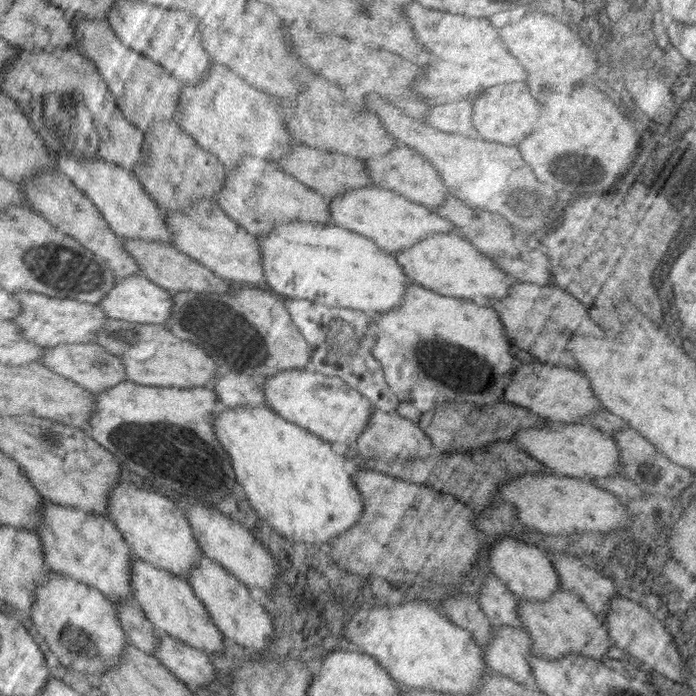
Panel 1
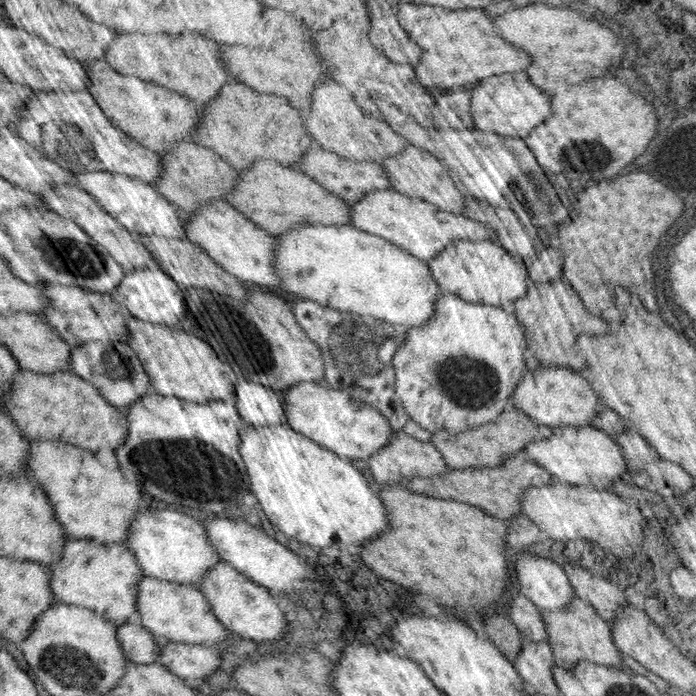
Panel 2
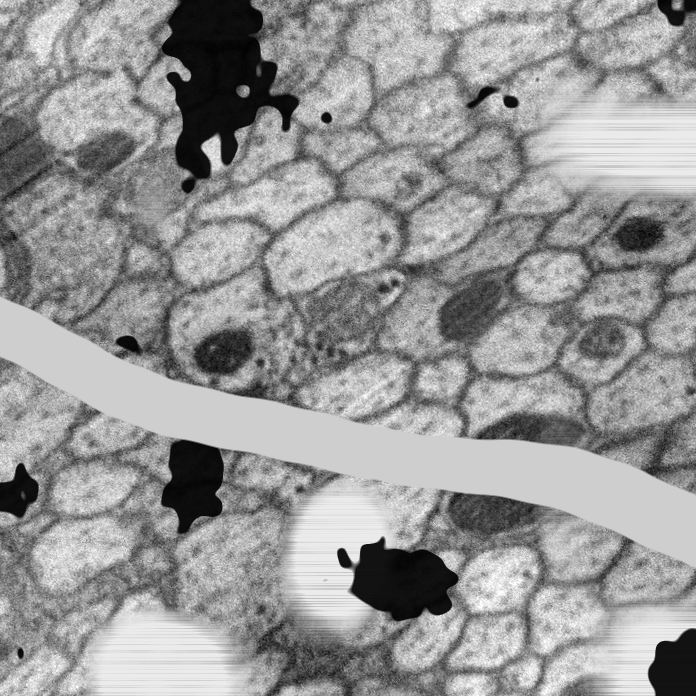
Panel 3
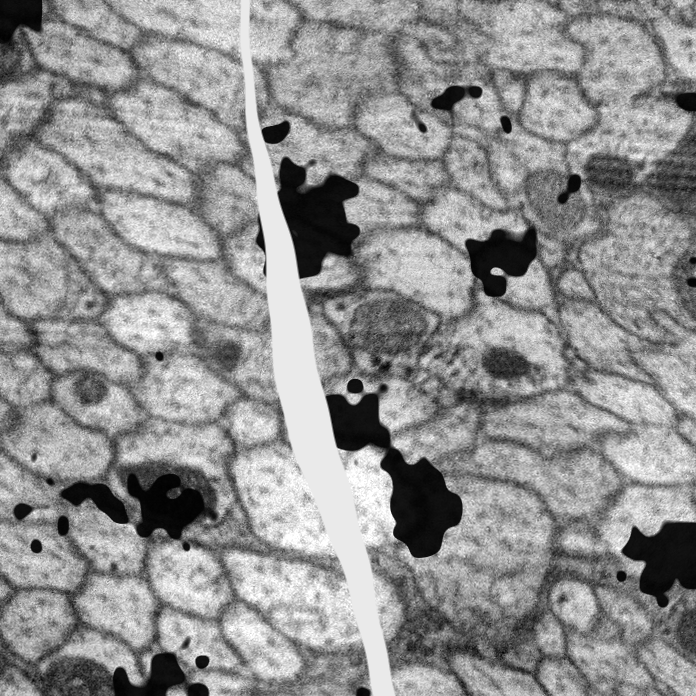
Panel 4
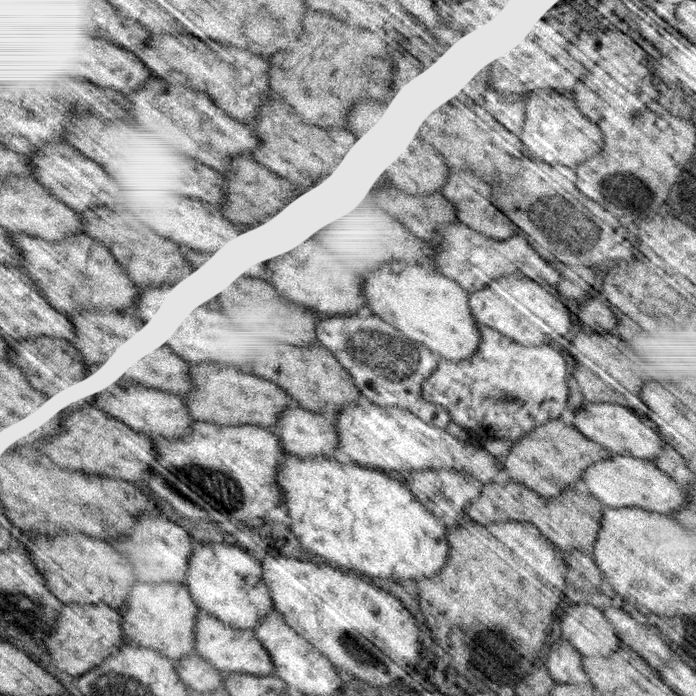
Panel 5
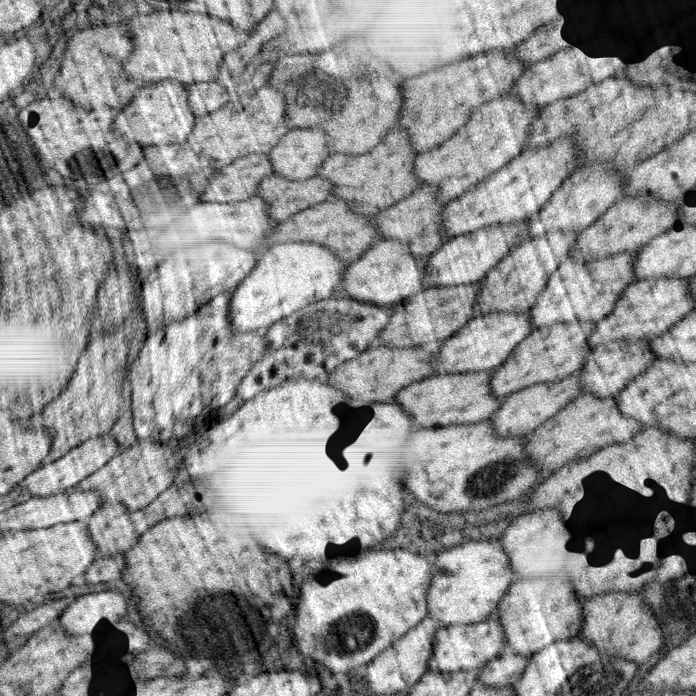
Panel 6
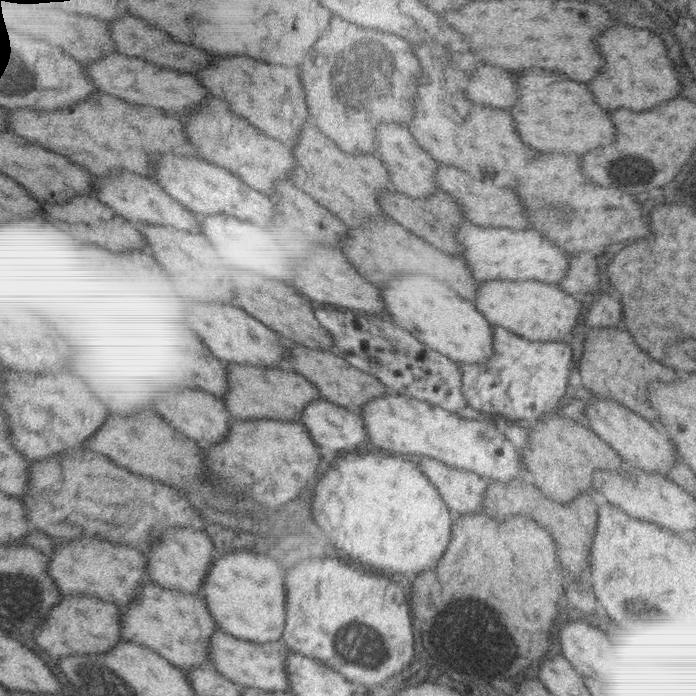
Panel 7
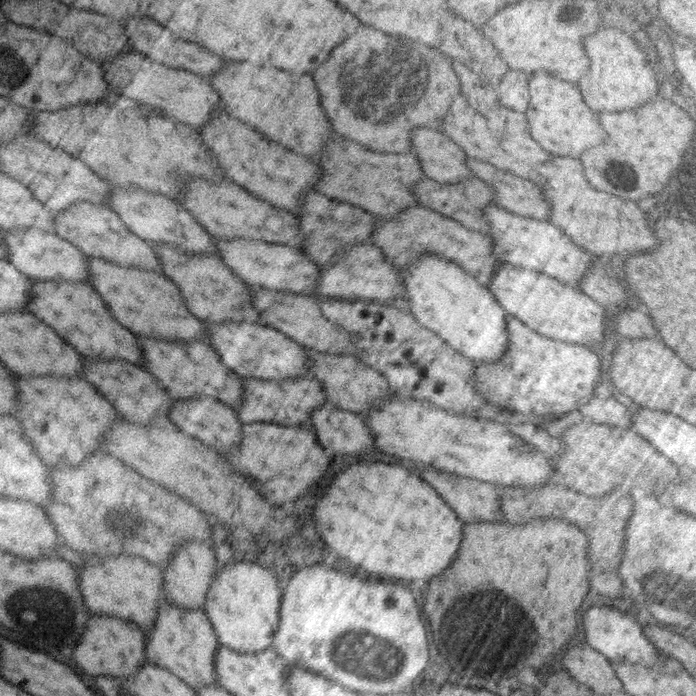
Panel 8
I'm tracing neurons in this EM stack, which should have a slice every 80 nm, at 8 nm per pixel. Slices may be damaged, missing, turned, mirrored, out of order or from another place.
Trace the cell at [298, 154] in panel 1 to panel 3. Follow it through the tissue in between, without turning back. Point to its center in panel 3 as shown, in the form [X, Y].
[337, 150]

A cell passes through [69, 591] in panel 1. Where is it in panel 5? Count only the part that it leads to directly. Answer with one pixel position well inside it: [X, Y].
[137, 693]

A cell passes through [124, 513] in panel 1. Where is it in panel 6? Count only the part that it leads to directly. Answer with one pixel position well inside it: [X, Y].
[473, 576]

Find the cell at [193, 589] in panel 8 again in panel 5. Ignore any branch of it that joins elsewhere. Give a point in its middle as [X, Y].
[157, 551]

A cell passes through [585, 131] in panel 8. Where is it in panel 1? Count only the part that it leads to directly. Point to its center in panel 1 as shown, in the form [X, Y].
[505, 114]

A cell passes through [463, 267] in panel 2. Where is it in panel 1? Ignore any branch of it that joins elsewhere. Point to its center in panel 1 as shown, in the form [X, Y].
[444, 262]

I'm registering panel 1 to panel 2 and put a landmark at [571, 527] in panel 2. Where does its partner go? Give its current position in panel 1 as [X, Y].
[576, 526]

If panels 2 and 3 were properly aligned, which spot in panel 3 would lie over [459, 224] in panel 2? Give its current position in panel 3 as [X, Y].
[252, 192]

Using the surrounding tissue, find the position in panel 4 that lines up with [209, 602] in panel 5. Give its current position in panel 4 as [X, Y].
[183, 602]

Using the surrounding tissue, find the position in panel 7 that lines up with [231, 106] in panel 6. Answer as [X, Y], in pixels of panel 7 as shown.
[451, 94]

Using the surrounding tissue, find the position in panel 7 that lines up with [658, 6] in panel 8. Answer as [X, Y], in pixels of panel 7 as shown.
[695, 11]

